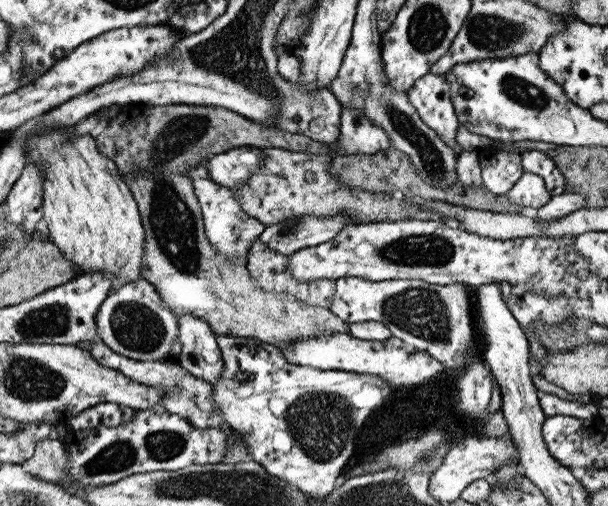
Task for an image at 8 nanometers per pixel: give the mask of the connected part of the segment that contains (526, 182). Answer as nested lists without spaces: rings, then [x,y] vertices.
[[[528,172],[522,174],[522,177],[515,182],[506,195],[514,205],[519,206],[520,210],[525,206],[541,208],[552,197],[546,189],[544,178]]]

